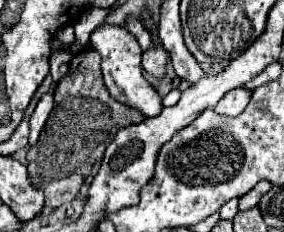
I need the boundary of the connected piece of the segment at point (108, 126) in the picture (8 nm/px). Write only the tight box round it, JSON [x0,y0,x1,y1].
[28,49,142,213]

